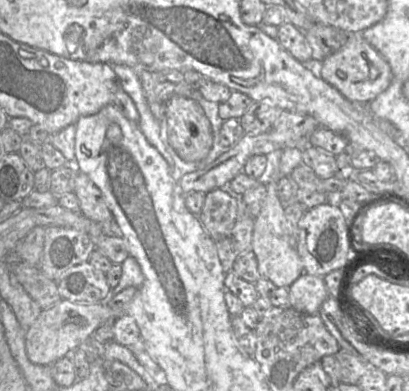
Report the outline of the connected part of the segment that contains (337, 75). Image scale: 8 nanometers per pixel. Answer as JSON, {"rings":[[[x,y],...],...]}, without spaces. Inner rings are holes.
{"rings":[[[348,34],[345,44],[320,62],[319,76],[336,88],[346,99],[368,104],[391,83],[392,71],[389,63],[368,44],[361,34]]]}

